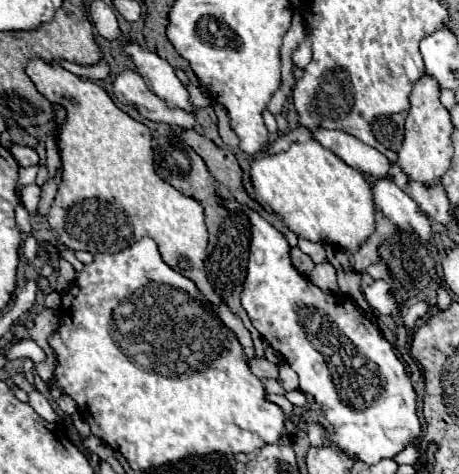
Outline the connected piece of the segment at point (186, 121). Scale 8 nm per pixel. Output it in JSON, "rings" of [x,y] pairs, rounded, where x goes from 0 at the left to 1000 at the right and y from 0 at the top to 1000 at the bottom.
{"rings":[[[277,148],[277,152],[259,156],[255,169],[246,173],[246,194],[268,219],[290,224],[320,253],[355,257],[355,262],[386,262],[407,274],[425,266],[420,236],[407,236],[394,228],[377,228],[377,232],[364,228],[359,211],[346,207],[342,198],[325,194],[325,186],[316,181],[312,165],[298,152]]]}

